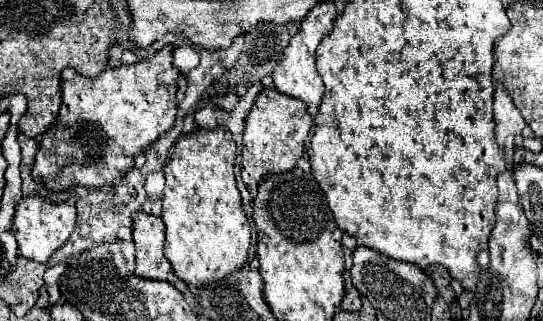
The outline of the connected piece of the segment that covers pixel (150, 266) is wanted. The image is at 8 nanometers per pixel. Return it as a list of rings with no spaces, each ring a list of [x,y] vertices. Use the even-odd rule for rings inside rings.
[[[137,212],[133,216],[133,242],[137,248],[135,276],[149,280],[167,280],[169,260],[163,256],[165,224],[159,216]]]

